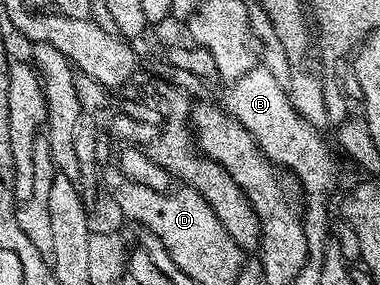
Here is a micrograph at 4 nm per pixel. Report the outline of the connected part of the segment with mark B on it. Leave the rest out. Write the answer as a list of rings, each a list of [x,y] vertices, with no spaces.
[[[264,65],[259,71],[239,75],[231,83],[234,84],[231,85],[230,92],[226,95],[224,110],[229,115],[233,115],[236,121],[240,121],[240,125],[244,125],[244,129],[248,129],[248,133],[252,133],[252,137],[258,143],[258,146],[262,148],[271,164],[279,165],[278,163],[283,163],[292,174],[298,175],[299,180],[312,179],[320,181],[321,187],[327,193],[333,192],[333,187],[338,183],[338,163],[334,160],[329,145],[322,140],[323,132],[314,128],[296,110],[291,99],[291,92],[286,87],[285,89],[282,88],[281,81],[270,72],[270,67]]]

